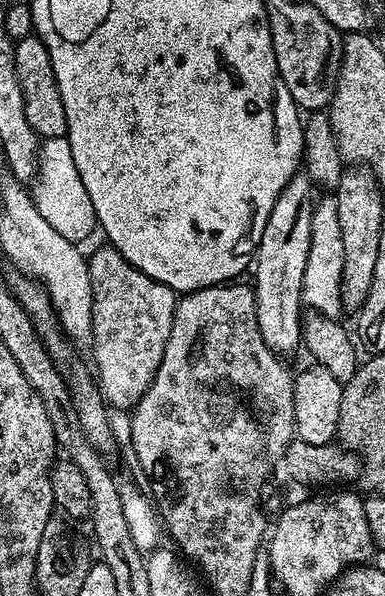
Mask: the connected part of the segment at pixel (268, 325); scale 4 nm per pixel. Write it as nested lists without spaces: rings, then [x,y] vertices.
[[[308,176],[293,177],[283,187],[279,199],[275,199],[275,207],[271,207],[271,215],[267,219],[267,227],[263,227],[263,235],[257,244],[255,264],[252,266],[253,281],[251,288],[255,299],[255,315],[257,326],[271,351],[278,355],[293,353],[302,348],[303,271],[307,267],[307,255],[311,251],[311,219],[313,218],[314,182]]]

